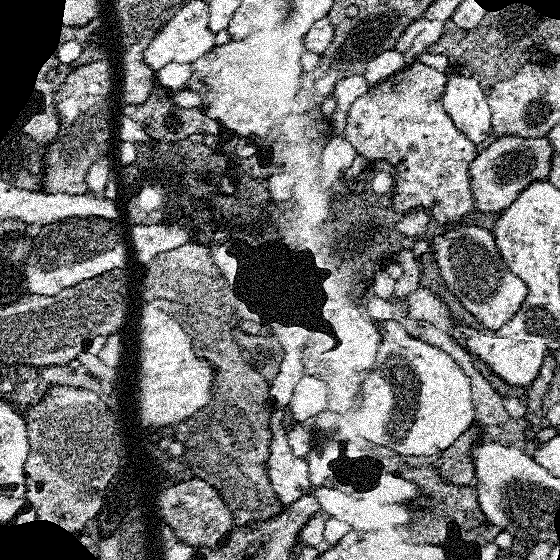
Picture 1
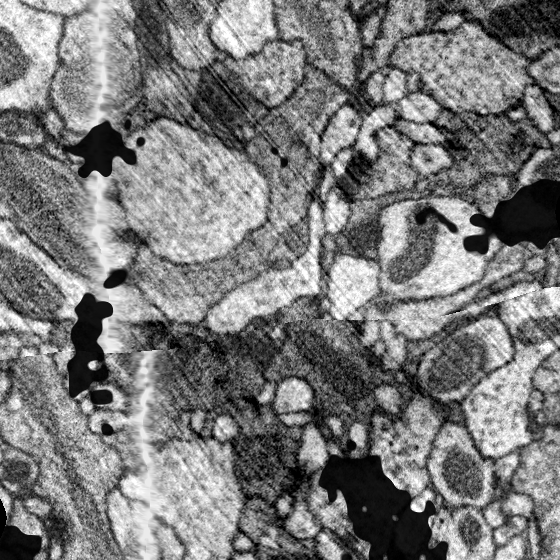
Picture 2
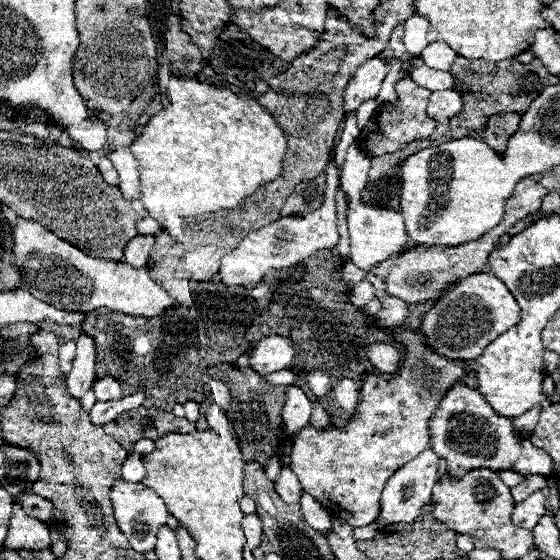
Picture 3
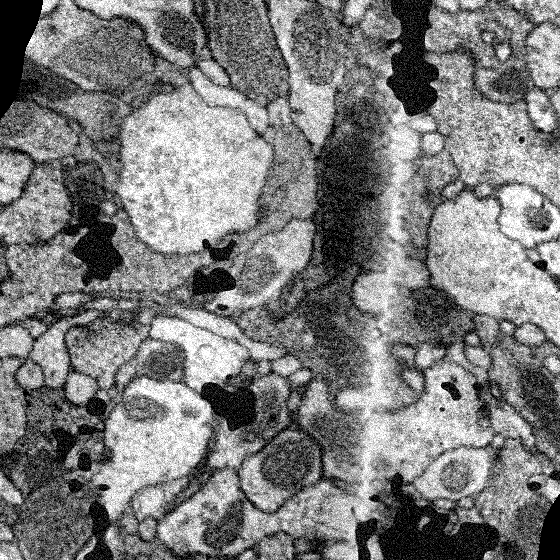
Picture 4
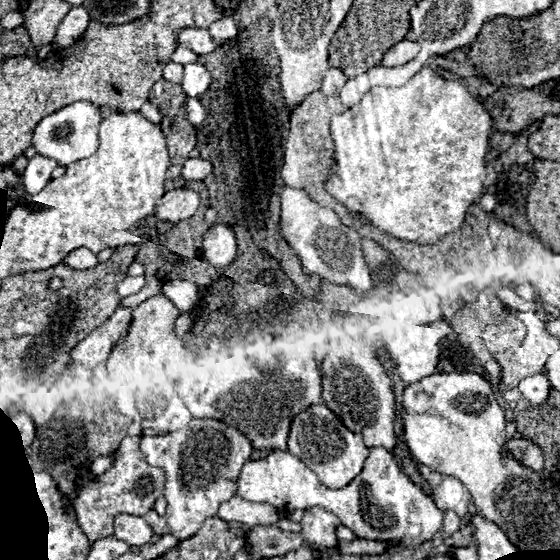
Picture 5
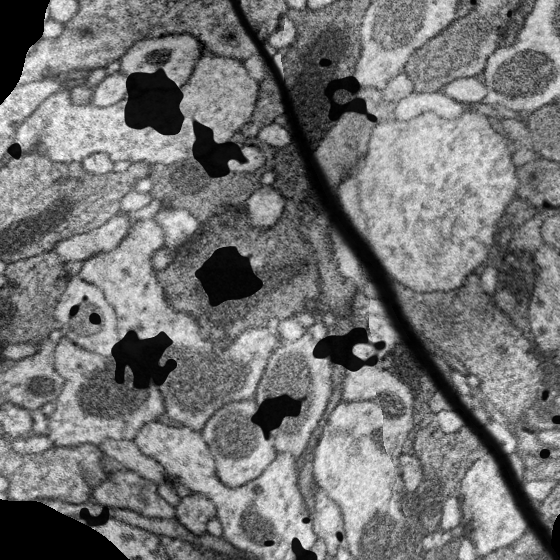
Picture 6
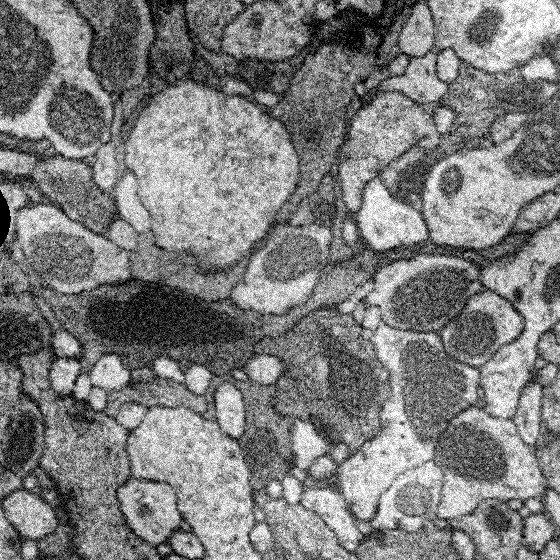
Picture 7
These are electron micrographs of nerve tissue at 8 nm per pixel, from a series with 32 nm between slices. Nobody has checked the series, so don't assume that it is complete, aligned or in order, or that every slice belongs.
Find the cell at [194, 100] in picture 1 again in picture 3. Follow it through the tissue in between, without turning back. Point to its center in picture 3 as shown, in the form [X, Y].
[143, 446]

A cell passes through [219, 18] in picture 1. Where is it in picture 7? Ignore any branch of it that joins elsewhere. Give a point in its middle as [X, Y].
[185, 544]

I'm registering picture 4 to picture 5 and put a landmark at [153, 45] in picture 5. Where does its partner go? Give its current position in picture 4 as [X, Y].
[458, 119]

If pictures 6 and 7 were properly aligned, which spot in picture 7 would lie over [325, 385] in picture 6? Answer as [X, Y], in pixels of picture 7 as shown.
[417, 263]

